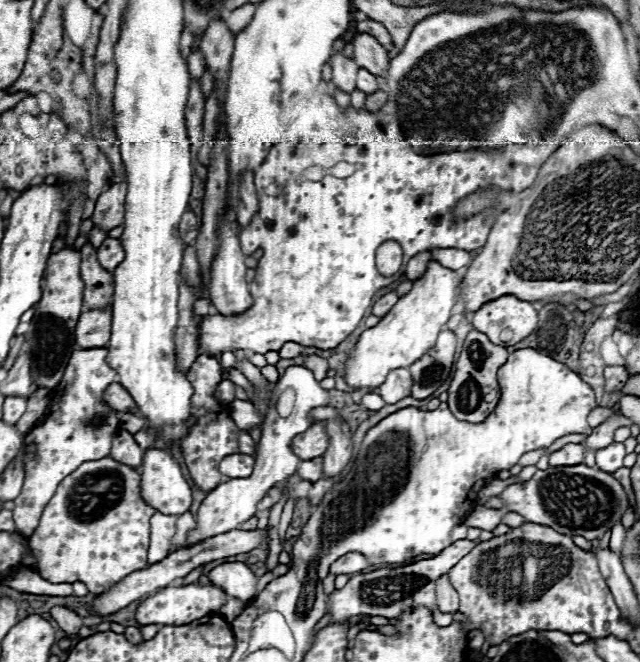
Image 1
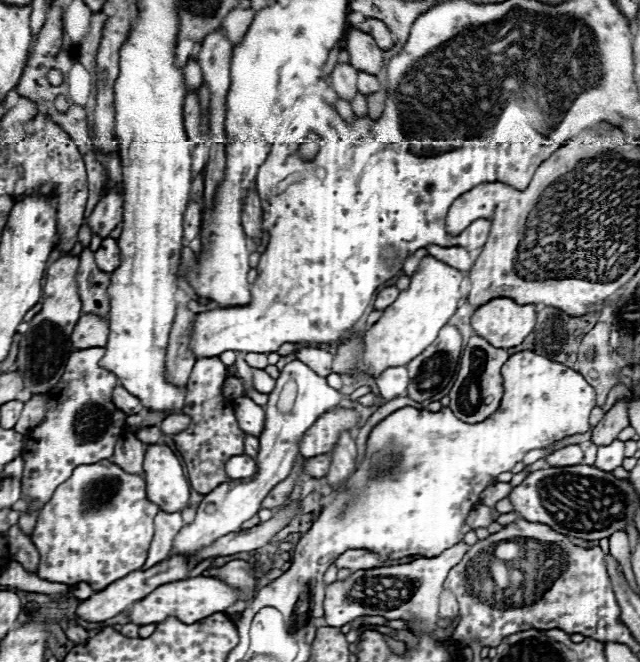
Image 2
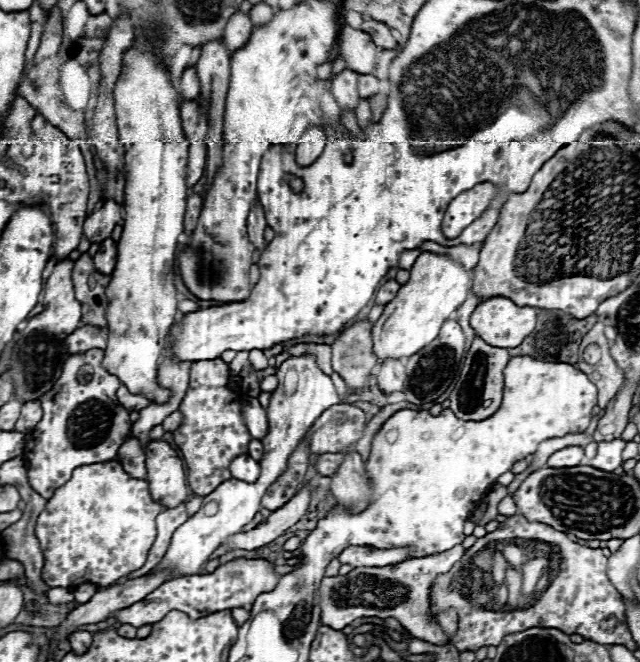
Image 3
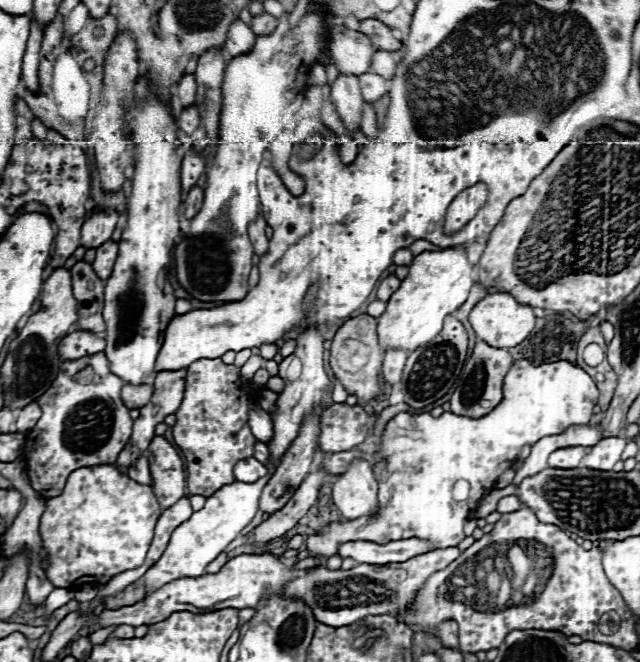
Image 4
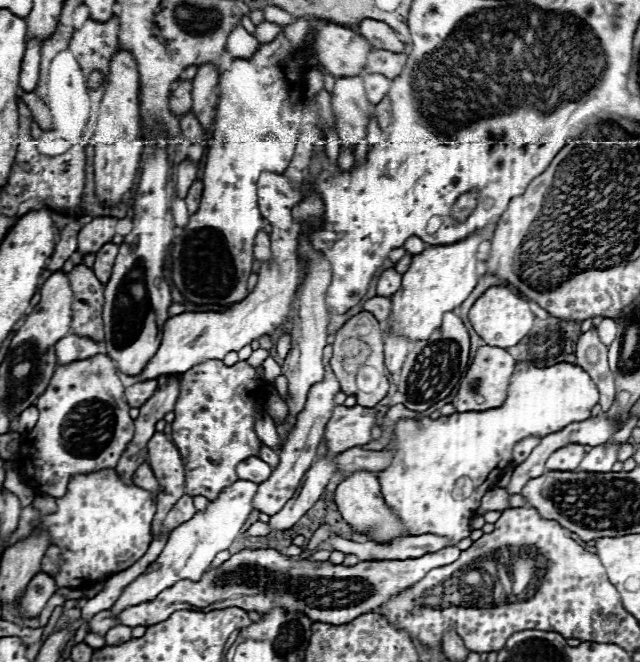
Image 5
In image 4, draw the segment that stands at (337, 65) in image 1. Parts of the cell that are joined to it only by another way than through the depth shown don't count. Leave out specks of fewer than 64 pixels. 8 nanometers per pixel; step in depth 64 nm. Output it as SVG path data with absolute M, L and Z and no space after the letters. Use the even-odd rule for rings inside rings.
M340 74L334 82L332 82L332 94L330 94L332 102L336 104L336 110L348 130L348 136L350 132L354 130L360 130L360 114L362 114L362 104L364 104L364 98L360 94L360 84L358 84L358 76L354 74Z

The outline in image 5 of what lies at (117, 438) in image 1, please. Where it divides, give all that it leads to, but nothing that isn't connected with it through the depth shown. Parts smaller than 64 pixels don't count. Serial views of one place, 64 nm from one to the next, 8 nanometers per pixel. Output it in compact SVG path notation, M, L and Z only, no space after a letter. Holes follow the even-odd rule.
M146 462L142 466L138 466L138 470L134 472L132 480L134 480L136 486L140 486L144 490L150 490L150 492L158 490L158 480L154 478L154 474L152 474L152 470L150 470L150 466Z

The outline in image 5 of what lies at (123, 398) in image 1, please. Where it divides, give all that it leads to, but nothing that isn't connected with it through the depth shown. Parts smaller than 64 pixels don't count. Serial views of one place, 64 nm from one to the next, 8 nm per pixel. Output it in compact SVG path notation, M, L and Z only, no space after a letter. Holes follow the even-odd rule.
M150 380L150 382L136 382L132 384L130 388L126 388L124 396L126 396L126 402L132 406L132 408L140 408L158 388L158 382L156 380Z

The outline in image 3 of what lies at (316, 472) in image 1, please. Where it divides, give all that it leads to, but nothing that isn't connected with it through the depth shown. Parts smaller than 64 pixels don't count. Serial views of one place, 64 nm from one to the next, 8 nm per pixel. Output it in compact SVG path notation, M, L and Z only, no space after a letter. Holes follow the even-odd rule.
M320 454L318 456L318 460L316 460L316 472L320 474L320 476L332 476L334 472L336 472L336 468L340 466L340 462L342 462L342 454Z

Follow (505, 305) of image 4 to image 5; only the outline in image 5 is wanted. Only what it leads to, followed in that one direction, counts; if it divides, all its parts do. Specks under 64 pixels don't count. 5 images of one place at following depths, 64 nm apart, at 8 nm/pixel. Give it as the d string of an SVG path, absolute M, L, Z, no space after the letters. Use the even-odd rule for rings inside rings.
M492 286L488 288L476 304L470 308L468 320L472 322L476 334L488 344L488 346L498 346L498 348L510 348L516 346L530 330L534 324L534 314L530 310L530 304L522 300L518 294L514 294L506 286Z

